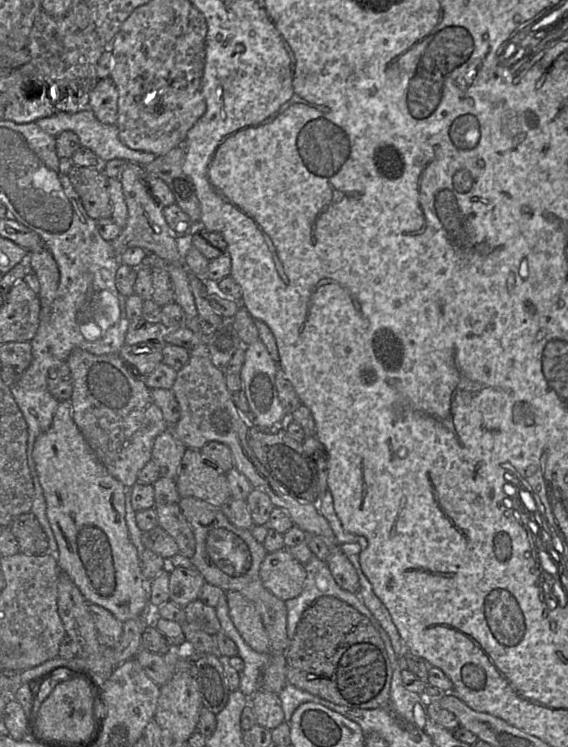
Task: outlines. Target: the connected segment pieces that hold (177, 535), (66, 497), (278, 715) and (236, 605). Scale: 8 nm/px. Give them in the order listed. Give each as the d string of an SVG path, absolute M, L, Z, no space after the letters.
M156 504L154 509L158 517L158 526L176 541L179 553L191 559L195 553L195 539L178 504Z
M70 400L60 401L53 417L50 428L44 433L40 434L34 443L32 458L35 462L36 472L38 474L40 485L43 489L43 494L46 501L46 515L50 526L54 533L57 542L57 552L55 553L56 560L60 571L66 573L71 581L78 587L81 594L88 603L93 603L108 610L116 619L124 622L129 619L144 616L145 614L153 615L153 608L150 607L150 582L143 577L141 569L141 561L137 554L137 549L132 543L128 527L125 520L125 490L126 487L113 476L111 476L97 456L88 445L81 431L75 424L72 418L72 405Z
M260 689L249 699L256 724L272 730L284 721L284 712L278 694Z
M237 591L224 595L230 618L245 642L258 653L270 653L270 641L255 605Z

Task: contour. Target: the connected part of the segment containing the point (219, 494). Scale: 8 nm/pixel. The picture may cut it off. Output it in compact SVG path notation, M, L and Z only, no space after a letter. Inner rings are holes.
M186 449L175 478L180 497L194 497L212 505L225 503L230 494L226 474L205 465L200 450Z

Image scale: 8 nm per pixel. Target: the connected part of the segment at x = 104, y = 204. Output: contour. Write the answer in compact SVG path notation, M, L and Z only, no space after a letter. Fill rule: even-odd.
M72 166L68 177L90 218L111 218L112 204L108 193L108 178L101 168Z

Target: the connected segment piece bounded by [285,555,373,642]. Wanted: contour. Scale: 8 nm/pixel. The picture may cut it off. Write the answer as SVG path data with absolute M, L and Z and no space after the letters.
M312 555L310 560L304 564L304 569L306 578L301 593L285 601L289 642L295 634L302 613L321 596L334 596L351 605L366 617L373 617L357 592L351 593L339 587L332 577L327 562Z

